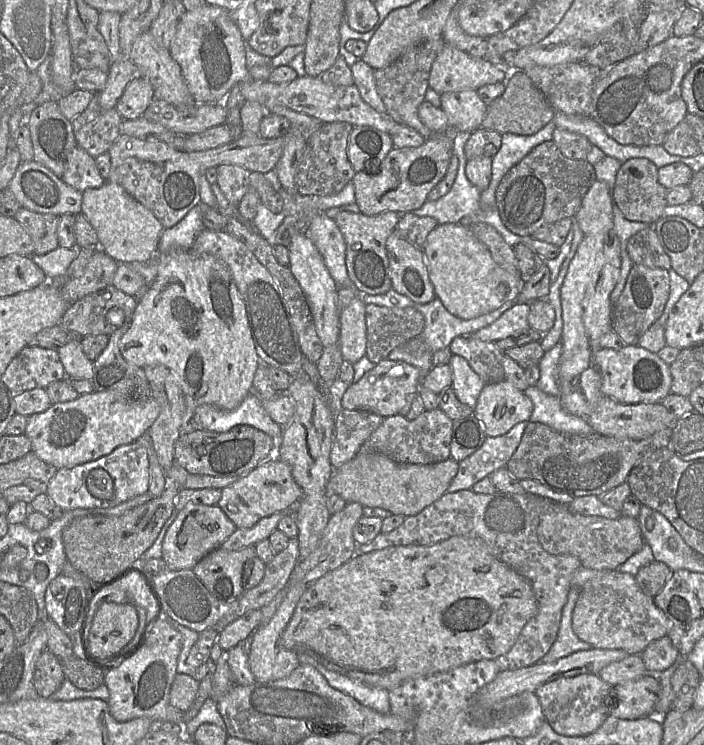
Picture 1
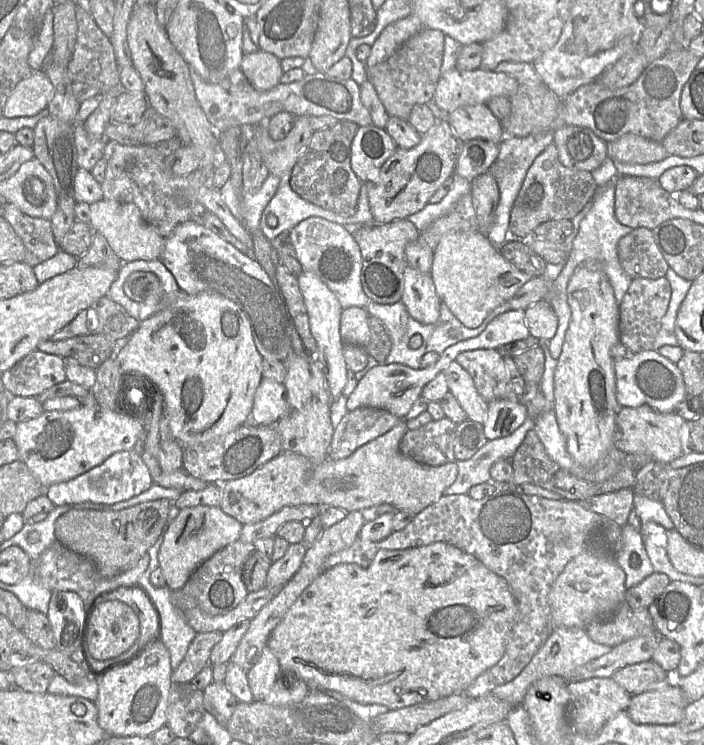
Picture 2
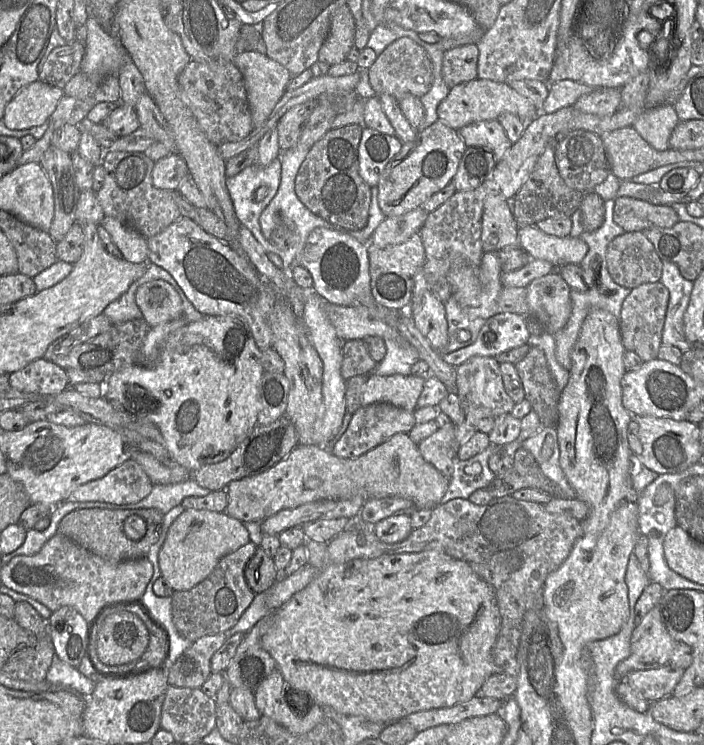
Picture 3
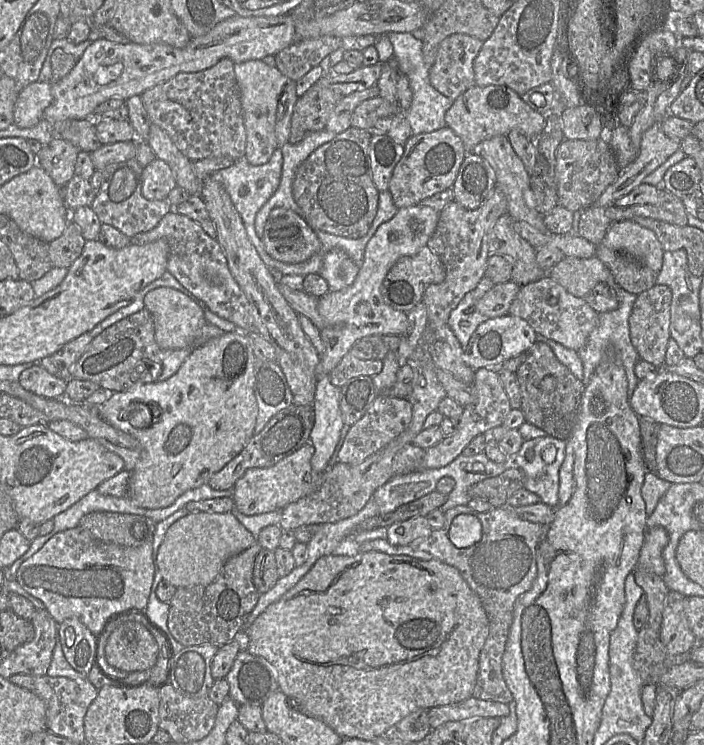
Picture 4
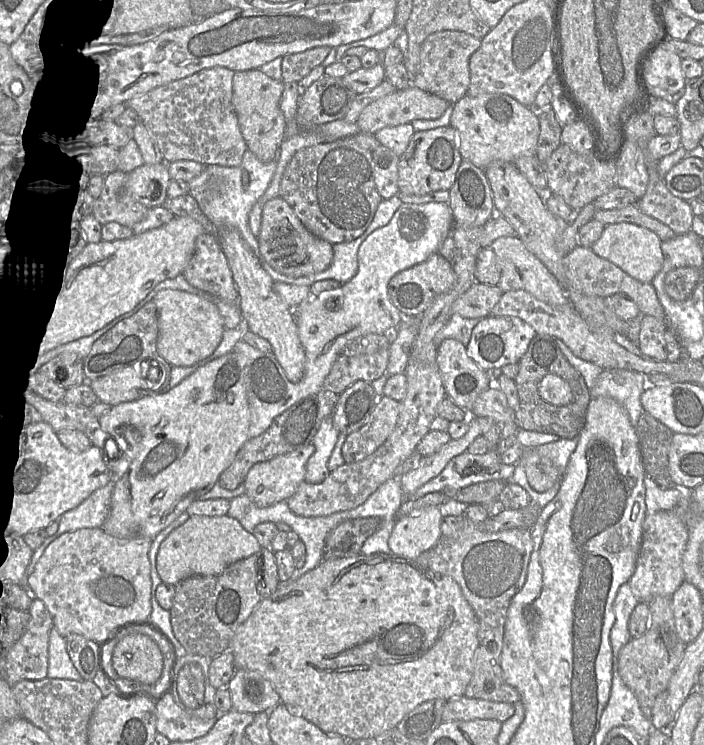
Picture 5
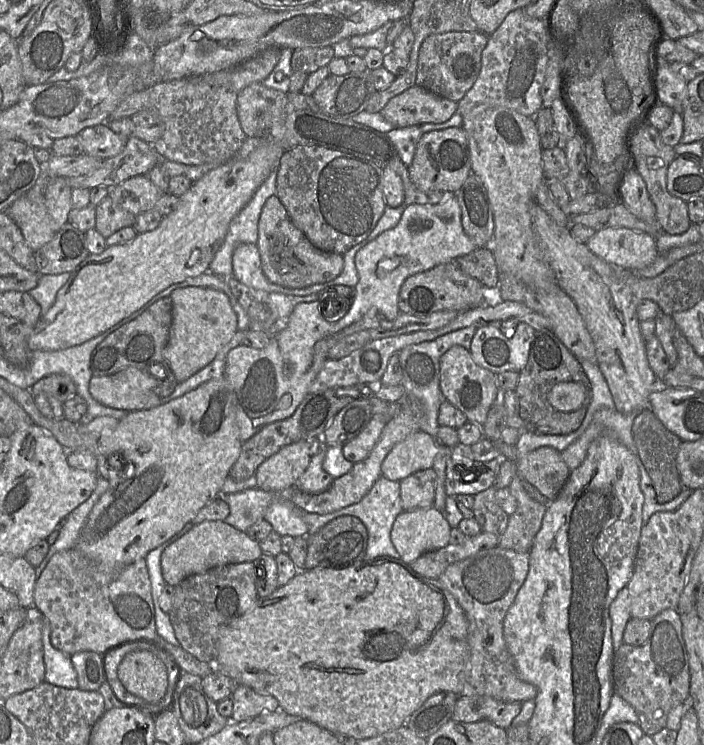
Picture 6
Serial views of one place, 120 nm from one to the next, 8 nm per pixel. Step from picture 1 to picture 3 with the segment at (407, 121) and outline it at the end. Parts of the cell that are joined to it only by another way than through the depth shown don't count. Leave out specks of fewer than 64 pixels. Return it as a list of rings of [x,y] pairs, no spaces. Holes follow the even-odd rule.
[[[409,37],[397,38],[388,45],[377,55],[367,73],[375,95],[389,94],[397,100],[406,93],[420,98],[429,91],[433,82],[432,64],[426,51]]]

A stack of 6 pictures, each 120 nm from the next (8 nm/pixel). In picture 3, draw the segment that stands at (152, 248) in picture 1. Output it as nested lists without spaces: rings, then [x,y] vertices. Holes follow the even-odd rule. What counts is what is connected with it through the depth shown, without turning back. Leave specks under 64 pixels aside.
[[[105,216],[100,226],[111,235],[125,260],[132,263],[149,263],[147,238],[113,217]]]

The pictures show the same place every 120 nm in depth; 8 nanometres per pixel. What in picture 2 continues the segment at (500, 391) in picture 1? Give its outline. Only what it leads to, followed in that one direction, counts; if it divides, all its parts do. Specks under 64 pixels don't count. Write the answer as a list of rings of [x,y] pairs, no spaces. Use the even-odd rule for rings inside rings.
[[[495,400],[488,403],[487,417],[483,423],[487,440],[512,434],[528,417],[526,405],[519,400]]]

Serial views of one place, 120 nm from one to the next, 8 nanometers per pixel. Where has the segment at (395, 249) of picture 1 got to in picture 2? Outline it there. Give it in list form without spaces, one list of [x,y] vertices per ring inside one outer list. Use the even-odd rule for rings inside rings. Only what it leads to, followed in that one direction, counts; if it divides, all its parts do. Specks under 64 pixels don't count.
[[[406,265],[401,301],[416,321],[422,324],[435,324],[438,321],[441,300],[430,273],[421,273]]]

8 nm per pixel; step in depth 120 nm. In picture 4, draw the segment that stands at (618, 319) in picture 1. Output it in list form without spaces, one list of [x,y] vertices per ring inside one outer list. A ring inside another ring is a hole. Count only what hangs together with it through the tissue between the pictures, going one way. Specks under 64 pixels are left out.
[[[655,284],[636,296],[629,316],[630,339],[640,359],[656,367],[664,366],[665,353],[670,338],[670,304],[672,293],[668,286]]]

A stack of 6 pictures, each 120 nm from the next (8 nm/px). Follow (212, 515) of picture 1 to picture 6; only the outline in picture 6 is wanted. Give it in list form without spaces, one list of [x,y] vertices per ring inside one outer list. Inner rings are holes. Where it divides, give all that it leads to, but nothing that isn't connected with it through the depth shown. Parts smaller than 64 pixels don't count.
[[[222,520],[203,521],[170,544],[161,555],[161,571],[166,584],[176,586],[189,576],[227,564],[254,562],[262,554],[259,542]]]

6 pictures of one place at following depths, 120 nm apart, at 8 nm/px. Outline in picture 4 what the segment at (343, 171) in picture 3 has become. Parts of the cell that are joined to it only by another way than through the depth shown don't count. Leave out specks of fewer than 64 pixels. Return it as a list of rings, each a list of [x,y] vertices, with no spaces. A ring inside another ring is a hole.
[[[349,127],[315,149],[297,168],[292,184],[293,198],[314,231],[346,238],[360,238],[368,232],[379,198],[371,178],[370,139],[371,131]]]

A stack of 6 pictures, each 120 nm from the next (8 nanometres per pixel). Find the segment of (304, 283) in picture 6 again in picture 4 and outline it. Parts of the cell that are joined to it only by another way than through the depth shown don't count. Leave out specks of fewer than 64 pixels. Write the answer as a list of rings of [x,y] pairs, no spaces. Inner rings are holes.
[[[282,207],[271,210],[262,242],[268,255],[288,264],[304,262],[321,250],[317,234],[305,219]]]

